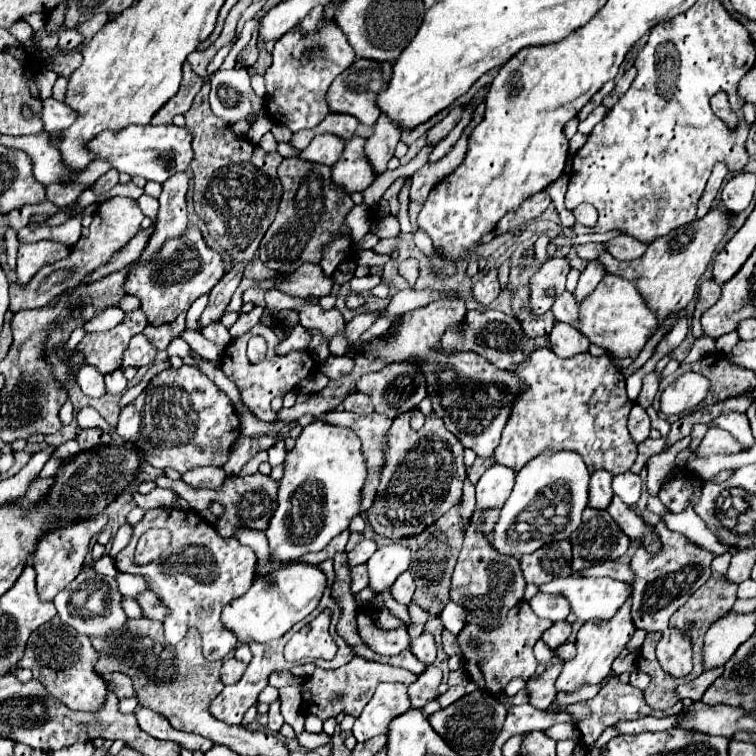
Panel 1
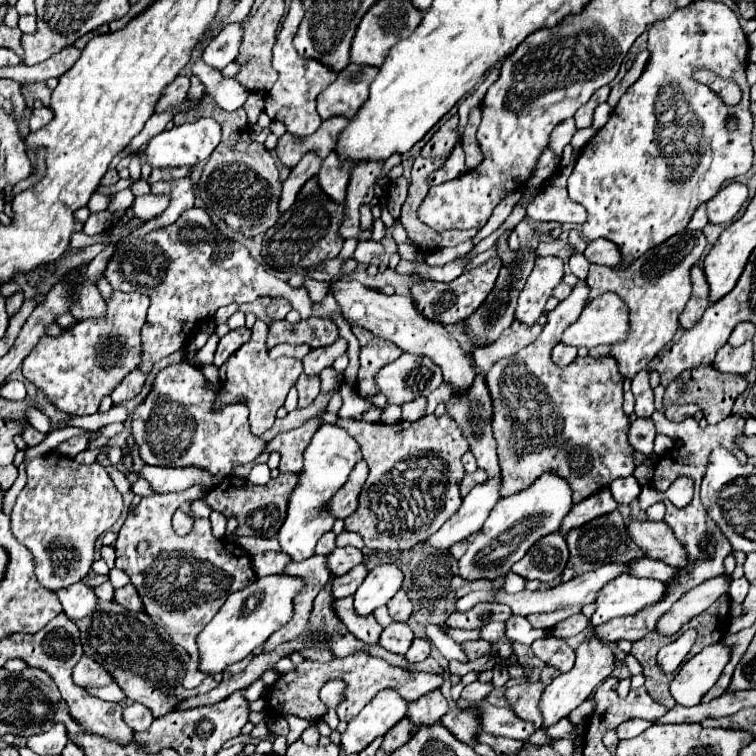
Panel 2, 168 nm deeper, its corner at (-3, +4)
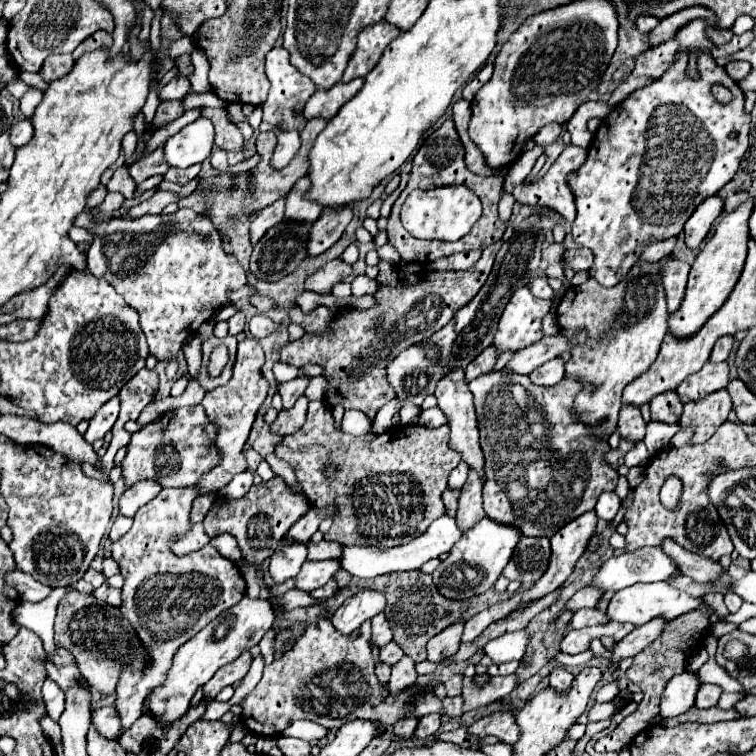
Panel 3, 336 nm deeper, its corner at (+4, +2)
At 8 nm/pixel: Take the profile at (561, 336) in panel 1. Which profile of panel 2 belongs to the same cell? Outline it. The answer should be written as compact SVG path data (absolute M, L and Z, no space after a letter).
M556 345L554 349L552 349L552 361L556 363L556 365L560 365L560 367L564 367L564 365L570 365L574 359L576 359L576 347L566 347L566 345Z

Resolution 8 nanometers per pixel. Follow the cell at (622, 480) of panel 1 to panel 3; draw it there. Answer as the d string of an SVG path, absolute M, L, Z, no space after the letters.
M605 491L605 493L601 493L595 511L597 511L599 519L611 521L611 519L617 515L619 507L621 507L621 499L619 499L619 495L617 495L615 491Z

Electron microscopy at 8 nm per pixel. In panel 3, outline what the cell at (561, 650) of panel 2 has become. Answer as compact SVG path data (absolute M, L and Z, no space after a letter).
M555 667L555 669L551 671L551 675L549 675L549 685L555 687L555 689L559 689L559 691L569 689L573 677L575 677L575 675L569 673L567 669L563 669L563 667Z

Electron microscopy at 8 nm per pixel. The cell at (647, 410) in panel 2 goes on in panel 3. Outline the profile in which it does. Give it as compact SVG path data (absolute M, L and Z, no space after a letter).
M625 403L619 413L619 433L621 439L631 439L631 441L641 441L645 437L645 421L641 417L639 407Z

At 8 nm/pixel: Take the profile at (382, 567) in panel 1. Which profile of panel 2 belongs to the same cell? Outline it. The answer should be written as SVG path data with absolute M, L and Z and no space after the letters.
M384 563L374 567L354 593L356 615L370 615L376 607L386 605L398 593L402 581L404 575L396 565Z

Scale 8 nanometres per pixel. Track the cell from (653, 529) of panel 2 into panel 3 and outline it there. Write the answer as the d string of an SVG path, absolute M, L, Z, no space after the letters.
M663 539L661 543L661 549L665 551L667 557L671 557L677 565L677 569L691 577L693 581L699 581L699 583L707 583L713 579L713 575L719 575L723 569L719 563L713 563L711 559L705 559L703 555L695 555L687 549L683 549L681 545L677 545L673 539Z

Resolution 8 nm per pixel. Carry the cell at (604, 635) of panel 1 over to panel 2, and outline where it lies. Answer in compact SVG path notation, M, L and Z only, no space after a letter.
M594 635L590 637L590 641L584 641L578 647L576 665L568 673L562 673L556 679L552 679L552 683L542 693L542 699L540 699L540 713L544 717L542 731L546 731L550 725L558 723L560 719L568 717L612 673L612 669L614 669L614 649L616 649L616 643L604 643Z

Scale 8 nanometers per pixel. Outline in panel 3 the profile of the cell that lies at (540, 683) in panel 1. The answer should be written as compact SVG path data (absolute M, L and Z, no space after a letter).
M511 705L483 717L477 719L475 723L469 725L469 733L473 733L475 737L487 737L487 735L495 735L499 737L503 743L517 743L519 733L519 725L515 721L515 709Z

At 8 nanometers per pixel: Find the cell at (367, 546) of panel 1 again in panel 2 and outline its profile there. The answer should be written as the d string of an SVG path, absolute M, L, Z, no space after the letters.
M336 547L332 553L328 553L326 557L326 567L330 571L330 575L340 577L344 573L348 573L352 567L356 567L358 563L364 561L362 551L354 549L354 547Z

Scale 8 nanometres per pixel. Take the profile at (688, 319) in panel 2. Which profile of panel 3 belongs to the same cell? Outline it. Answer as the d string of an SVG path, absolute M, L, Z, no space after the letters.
M673 261L667 263L663 267L663 285L665 285L665 293L667 293L667 305L669 305L669 313L677 311L677 307L681 307L681 301L685 297L687 291L687 279L689 279L689 265L681 263L681 261Z

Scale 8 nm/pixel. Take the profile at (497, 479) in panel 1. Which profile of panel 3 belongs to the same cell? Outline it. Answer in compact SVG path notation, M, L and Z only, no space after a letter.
M443 515L439 517L437 521L431 523L431 527L411 539L409 543L405 545L399 545L399 547L393 547L393 549L379 549L379 547L343 547L343 555L339 557L341 559L341 565L345 571L349 571L351 575L357 575L361 579L373 579L377 575L383 575L383 573L391 573L391 571L409 571L409 569L419 569L423 563L427 563L429 559L433 557L439 557L443 553L449 553L451 548L459 539L461 539L463 531L461 527L457 525L457 517L451 517L451 515Z

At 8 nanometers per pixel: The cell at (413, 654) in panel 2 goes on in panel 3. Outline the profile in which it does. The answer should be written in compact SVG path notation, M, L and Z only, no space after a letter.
M403 655L395 665L393 665L393 673L391 673L391 679L389 679L389 691L393 695L405 691L407 687L411 687L417 679L417 673L415 673L415 661L409 657L409 655Z

